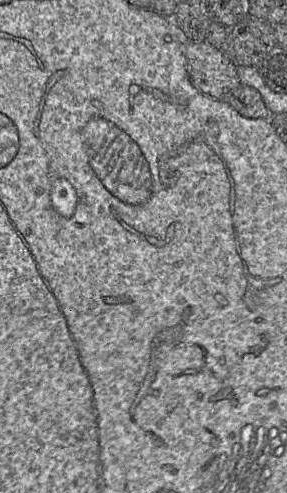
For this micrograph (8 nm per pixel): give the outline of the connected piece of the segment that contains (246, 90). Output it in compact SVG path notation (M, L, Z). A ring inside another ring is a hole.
M240 85L228 92L224 98L242 116L248 118L270 118L271 113L259 91L248 85Z

